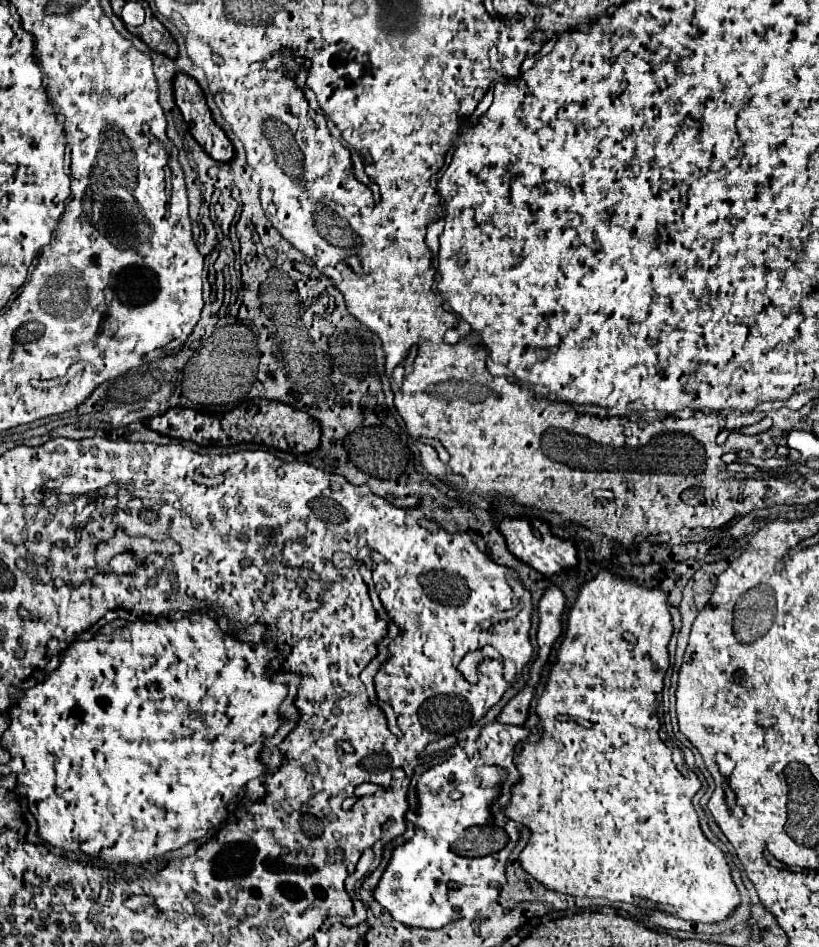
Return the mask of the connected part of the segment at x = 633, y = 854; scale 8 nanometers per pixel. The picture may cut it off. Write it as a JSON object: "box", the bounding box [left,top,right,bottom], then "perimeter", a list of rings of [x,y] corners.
{"box":[503,570,741,924],"perimeter":[[[599,570],[599,574],[585,582],[579,588],[577,600],[569,610],[567,616],[567,632],[565,638],[557,650],[557,662],[549,670],[549,680],[545,684],[545,690],[541,698],[537,700],[535,712],[543,726],[543,738],[535,744],[523,744],[521,752],[515,756],[515,766],[519,770],[519,782],[511,786],[511,802],[503,810],[503,814],[509,820],[521,822],[529,830],[529,840],[525,850],[521,852],[519,860],[527,874],[531,874],[535,880],[539,880],[545,888],[571,894],[571,896],[589,896],[589,898],[607,898],[607,900],[621,900],[621,902],[633,902],[633,898],[651,900],[659,906],[671,906],[671,914],[689,922],[705,922],[705,924],[717,924],[727,920],[735,908],[741,904],[739,890],[733,882],[731,868],[725,860],[725,854],[711,844],[701,826],[697,812],[691,804],[691,798],[699,792],[701,780],[695,772],[691,772],[685,764],[677,764],[673,760],[671,742],[665,734],[663,722],[659,720],[659,706],[663,700],[663,676],[669,668],[669,654],[667,644],[673,634],[671,616],[667,610],[667,596],[659,588],[645,588],[639,586],[631,578],[621,578],[609,570]]]}

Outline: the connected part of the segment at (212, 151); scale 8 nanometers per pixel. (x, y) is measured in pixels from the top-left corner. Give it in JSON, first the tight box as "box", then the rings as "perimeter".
{"box":[175,74,235,164],"perimeter":[[[179,74],[175,78],[175,102],[201,148],[213,160],[229,164],[235,158],[233,144],[223,128],[219,128],[217,122],[211,118],[211,110],[207,110],[203,90],[187,74]]]}

